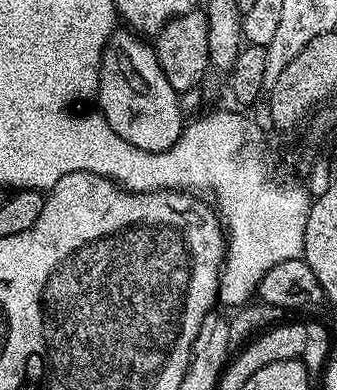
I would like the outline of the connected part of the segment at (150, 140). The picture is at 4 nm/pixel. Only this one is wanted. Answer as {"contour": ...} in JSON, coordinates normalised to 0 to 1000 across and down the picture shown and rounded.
{"contour":[[[383,77],[329,85],[303,133],[285,249],[285,274],[320,323],[332,323],[368,364],[392,364],[392,374],[415,385],[484,390],[522,367],[546,326],[528,256],[531,238],[499,221],[499,200],[487,200],[487,179],[475,179],[454,121],[418,90]]]}

